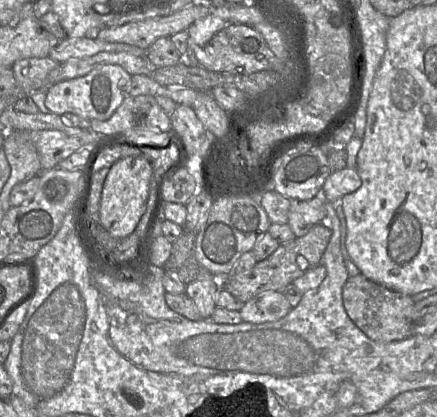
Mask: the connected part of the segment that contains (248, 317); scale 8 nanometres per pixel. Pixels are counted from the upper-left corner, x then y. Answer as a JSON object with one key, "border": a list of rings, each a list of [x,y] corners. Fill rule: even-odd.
{"border":[[[265,291],[247,301],[239,312],[242,321],[261,324],[278,321],[291,310],[292,306],[281,291]]]}

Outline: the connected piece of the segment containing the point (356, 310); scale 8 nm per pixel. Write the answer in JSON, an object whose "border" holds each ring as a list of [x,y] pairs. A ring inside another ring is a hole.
{"border":[[[361,273],[347,279],[342,300],[345,311],[353,323],[370,339],[389,343],[412,335],[411,311],[415,304],[412,297],[375,283]]]}

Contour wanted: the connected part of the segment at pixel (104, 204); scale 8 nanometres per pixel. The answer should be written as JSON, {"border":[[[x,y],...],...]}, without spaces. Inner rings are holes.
{"border":[[[128,156],[112,165],[104,183],[99,217],[105,230],[112,236],[129,236],[137,227],[146,210],[153,168],[145,156]]]}

